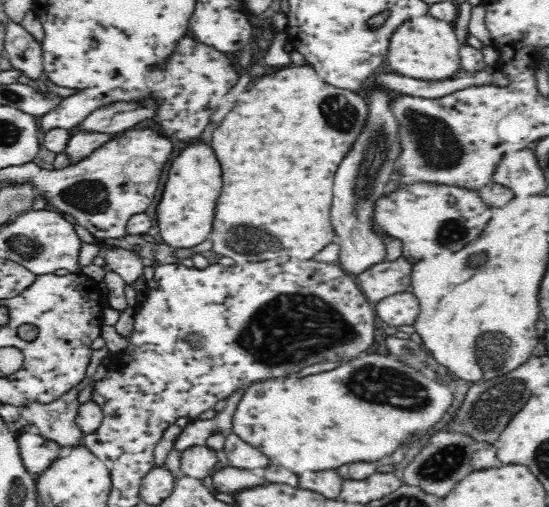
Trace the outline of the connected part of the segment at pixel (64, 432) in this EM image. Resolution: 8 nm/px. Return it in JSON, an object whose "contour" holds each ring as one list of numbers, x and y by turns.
{"contour":[[76,384,50,403,30,402,19,407,24,421,35,425,38,433,56,441,66,450,82,442,82,431,75,422,80,405,80,387]]}

